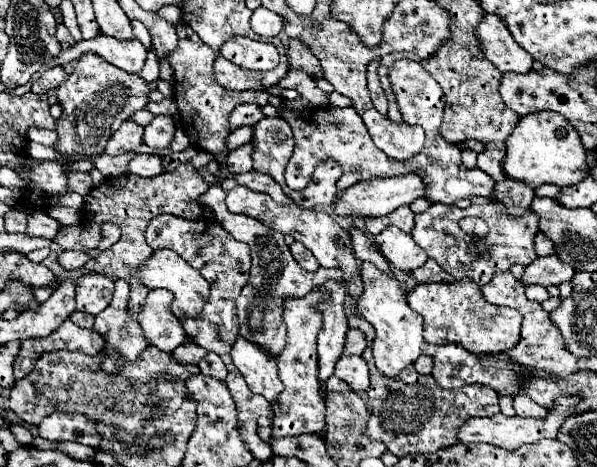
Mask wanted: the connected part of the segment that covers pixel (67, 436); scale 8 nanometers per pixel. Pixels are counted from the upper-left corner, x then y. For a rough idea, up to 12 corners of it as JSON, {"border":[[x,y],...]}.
{"border":[[53,413],[39,425],[47,441],[97,447],[101,435],[81,413]]}

